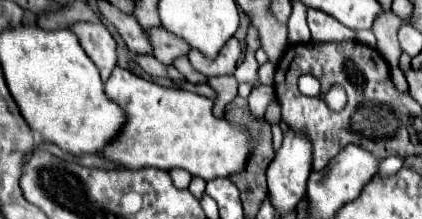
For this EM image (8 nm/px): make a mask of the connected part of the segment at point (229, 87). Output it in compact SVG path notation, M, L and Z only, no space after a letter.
M219 76L219 78L211 78L207 80L211 88L215 88L217 98L215 98L215 108L213 114L215 116L223 116L225 114L225 106L229 102L233 102L235 96L238 95L239 82L233 76Z

